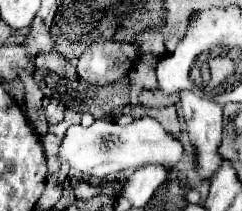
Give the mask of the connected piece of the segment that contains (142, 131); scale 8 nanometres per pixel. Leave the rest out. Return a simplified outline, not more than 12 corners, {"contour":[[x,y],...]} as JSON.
{"contour":[[153,117],[71,125],[57,157],[105,177],[167,169],[185,149]]}

